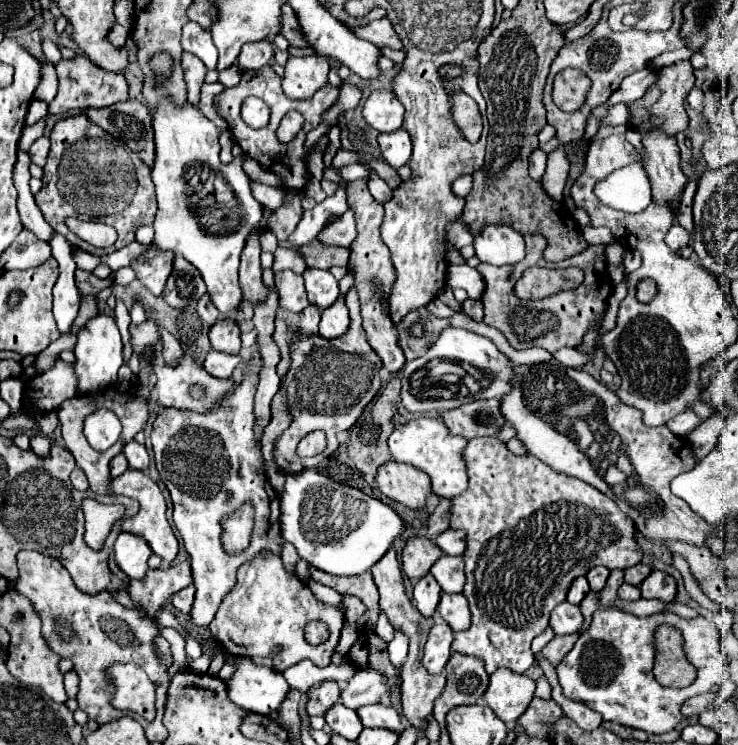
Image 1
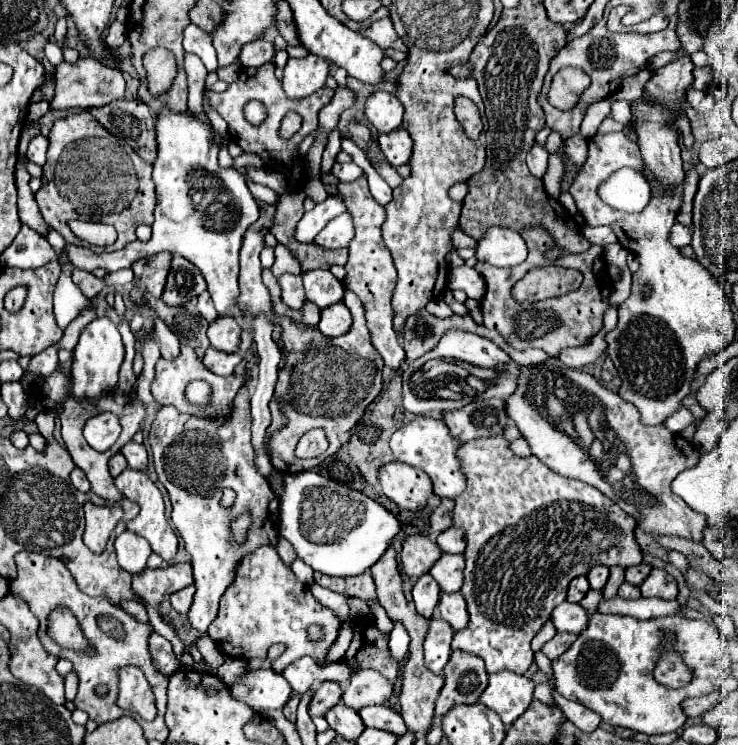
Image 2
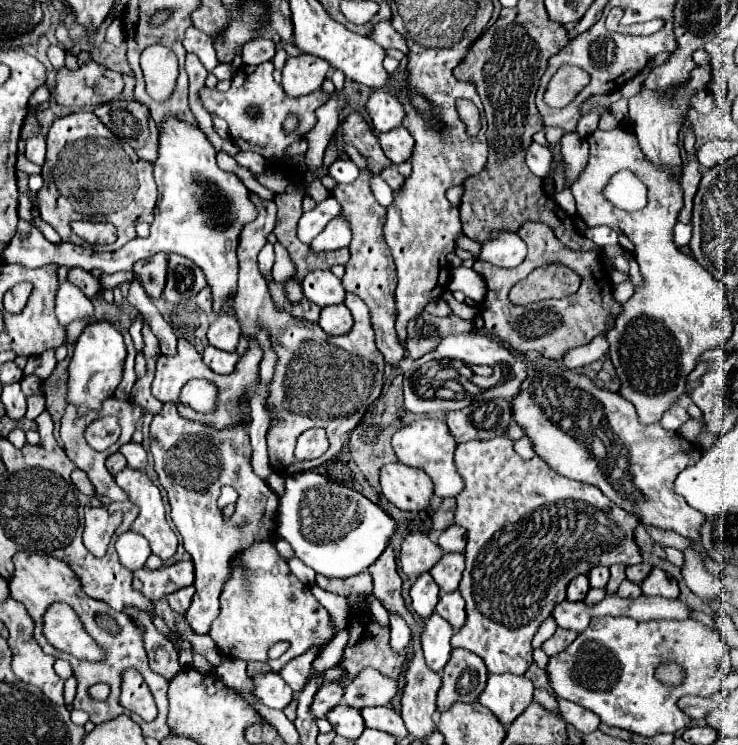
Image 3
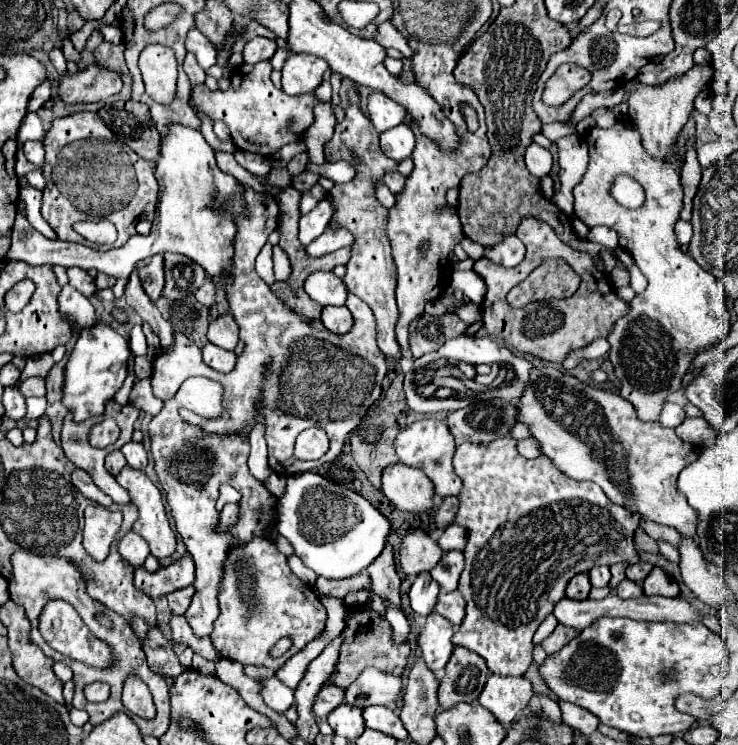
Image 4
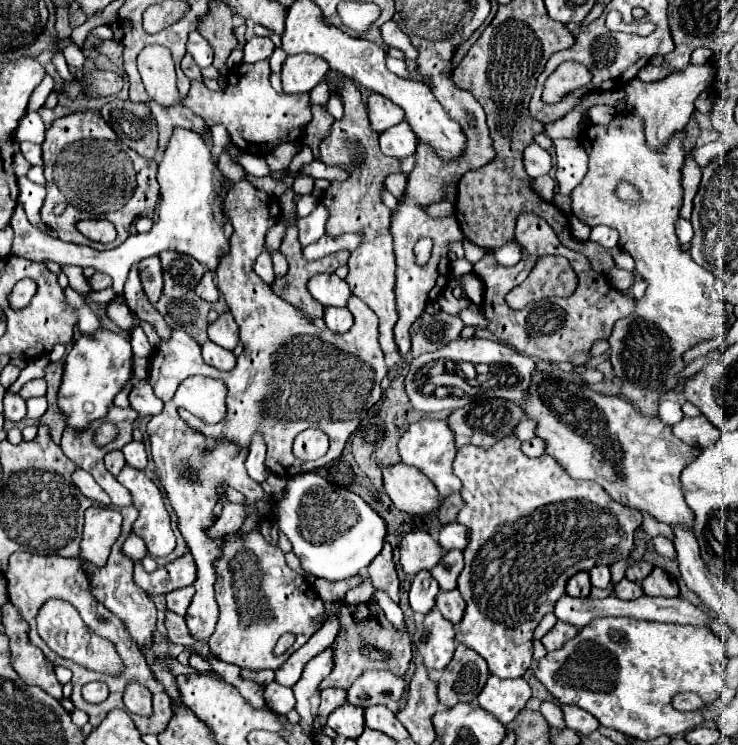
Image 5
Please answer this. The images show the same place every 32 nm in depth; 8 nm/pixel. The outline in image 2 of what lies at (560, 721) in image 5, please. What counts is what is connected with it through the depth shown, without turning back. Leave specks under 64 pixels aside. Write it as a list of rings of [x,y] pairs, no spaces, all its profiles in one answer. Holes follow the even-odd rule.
[[[540,682],[540,684],[536,684],[534,698],[542,700],[544,704],[554,704],[554,700],[552,700],[552,688],[550,688],[550,684],[548,684],[548,682]]]

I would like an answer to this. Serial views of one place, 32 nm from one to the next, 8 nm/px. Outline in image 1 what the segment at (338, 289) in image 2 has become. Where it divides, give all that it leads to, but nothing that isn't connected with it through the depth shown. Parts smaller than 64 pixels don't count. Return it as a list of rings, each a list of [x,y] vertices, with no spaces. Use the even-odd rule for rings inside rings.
[[[310,268],[304,272],[304,282],[306,282],[306,292],[308,292],[310,304],[318,306],[320,310],[332,306],[340,296],[338,282],[328,270]]]

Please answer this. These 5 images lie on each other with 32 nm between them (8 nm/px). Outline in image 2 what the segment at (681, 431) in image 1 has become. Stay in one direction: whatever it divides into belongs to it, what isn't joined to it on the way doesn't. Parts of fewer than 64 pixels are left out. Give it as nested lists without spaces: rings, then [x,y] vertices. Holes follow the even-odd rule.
[[[682,408],[680,412],[676,412],[674,416],[670,416],[666,422],[664,422],[664,426],[668,428],[668,430],[672,430],[672,432],[676,432],[676,434],[680,434],[684,428],[688,428],[690,424],[696,424],[696,418],[692,416],[692,412],[688,410],[688,408]]]

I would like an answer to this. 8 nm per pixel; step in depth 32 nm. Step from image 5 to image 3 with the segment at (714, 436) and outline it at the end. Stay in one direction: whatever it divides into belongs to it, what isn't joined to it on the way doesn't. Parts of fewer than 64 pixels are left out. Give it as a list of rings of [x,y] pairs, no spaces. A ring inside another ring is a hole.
[[[688,420],[680,430],[678,430],[678,434],[682,436],[682,438],[686,438],[688,442],[696,442],[696,436],[702,432],[702,422],[700,420]]]

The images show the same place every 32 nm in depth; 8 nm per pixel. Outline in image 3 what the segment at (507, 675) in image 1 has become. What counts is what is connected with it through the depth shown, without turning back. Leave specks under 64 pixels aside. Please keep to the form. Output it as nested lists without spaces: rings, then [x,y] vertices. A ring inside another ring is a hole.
[[[490,674],[488,686],[480,694],[480,704],[490,708],[508,728],[530,706],[532,692],[534,684],[526,676]]]

